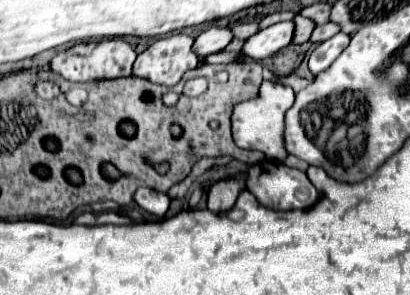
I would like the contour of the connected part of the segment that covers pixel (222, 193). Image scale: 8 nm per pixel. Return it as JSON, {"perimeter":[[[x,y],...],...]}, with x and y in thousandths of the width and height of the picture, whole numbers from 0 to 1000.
{"perimeter":[[[585,590],[585,597],[571,597],[571,603],[551,603],[551,610],[527,617],[507,644],[507,712],[532,719],[532,725],[537,719],[556,719],[571,698],[585,644],[595,644],[595,603],[600,597]]]}

